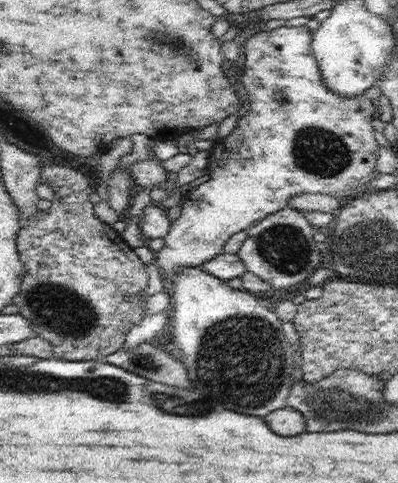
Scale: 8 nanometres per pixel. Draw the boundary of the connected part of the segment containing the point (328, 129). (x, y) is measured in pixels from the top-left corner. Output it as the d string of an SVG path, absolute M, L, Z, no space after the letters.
M283 26L282 28L277 28L276 30L267 30L267 32L259 32L258 34L255 34L254 36L251 36L247 42L245 42L245 47L243 48L244 54L245 54L245 67L243 76L239 76L239 80L242 83L242 92L245 92L246 98L250 102L250 109L247 114L244 114L239 120L237 121L236 128L229 134L229 136L225 137L222 141L219 143L216 143L216 148L213 152L213 158L209 160L209 166L206 168L207 173L209 174L209 180L206 181L206 183L202 183L201 185L197 186L195 189L193 189L189 194L185 196L184 199L180 201L180 204L182 205L181 214L177 220L175 220L172 225L170 226L169 232L164 236L165 245L162 249L159 251L154 251L154 263L156 266L160 269L160 272L165 280L177 280L177 269L180 269L181 267L186 266L192 266L192 267L199 267L201 264L205 264L206 262L209 262L212 258L215 258L219 253L222 252L223 247L225 246L225 243L235 234L238 232L241 232L242 230L248 229L253 224L258 223L260 220L263 220L268 214L273 214L275 211L284 209L288 206L288 202L291 200L292 196L295 196L296 194L301 194L302 192L306 192L307 194L328 194L328 195L336 195L336 194L345 194L345 192L350 195L349 193L351 190L357 190L357 188L366 188L367 182L369 180L373 180L373 178L377 178L379 176L379 171L376 169L376 162L378 157L379 144L377 143L377 140L375 140L375 136L373 135L373 125L371 125L371 120L374 119L374 117L377 115L377 109L374 104L374 101L367 98L367 96L361 95L359 97L342 97L338 94L335 94L325 83L323 80L321 80L321 72L319 72L319 66L317 66L317 62L314 58L314 54L312 51L312 31L307 28L307 26L295 26L295 28L289 28L289 26Z

